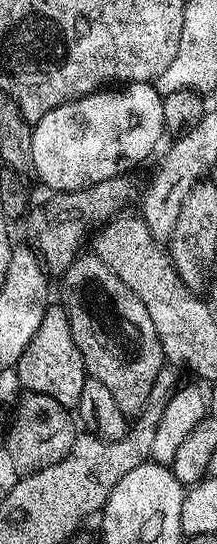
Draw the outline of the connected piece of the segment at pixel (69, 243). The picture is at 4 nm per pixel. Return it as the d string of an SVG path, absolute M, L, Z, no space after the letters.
M124 177L103 180L94 186L84 186L82 190L57 192L42 210L30 209L23 219L25 234L34 246L35 254L41 265L50 275L64 274L68 266L78 257L82 249L81 241L85 238L85 225L88 222L104 223L113 215L120 213L129 198L129 186Z

